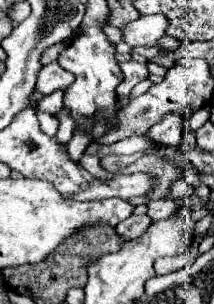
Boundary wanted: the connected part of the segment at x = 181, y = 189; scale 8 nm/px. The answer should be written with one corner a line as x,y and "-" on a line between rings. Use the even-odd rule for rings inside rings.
176,179
172,185
170,185
170,191
166,195
166,199
186,199
195,193
195,187
184,179

